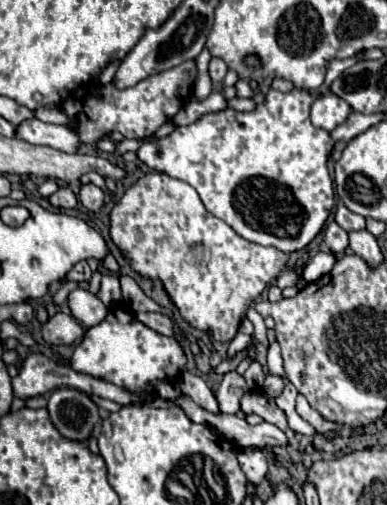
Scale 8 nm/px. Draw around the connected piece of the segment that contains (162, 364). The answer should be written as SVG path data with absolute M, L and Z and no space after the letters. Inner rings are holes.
M124 304L110 310L102 324L92 326L70 358L70 366L76 372L110 380L116 386L128 390L152 390L152 384L156 380L176 378L184 362L184 352L174 338L160 336L138 322L132 310Z

